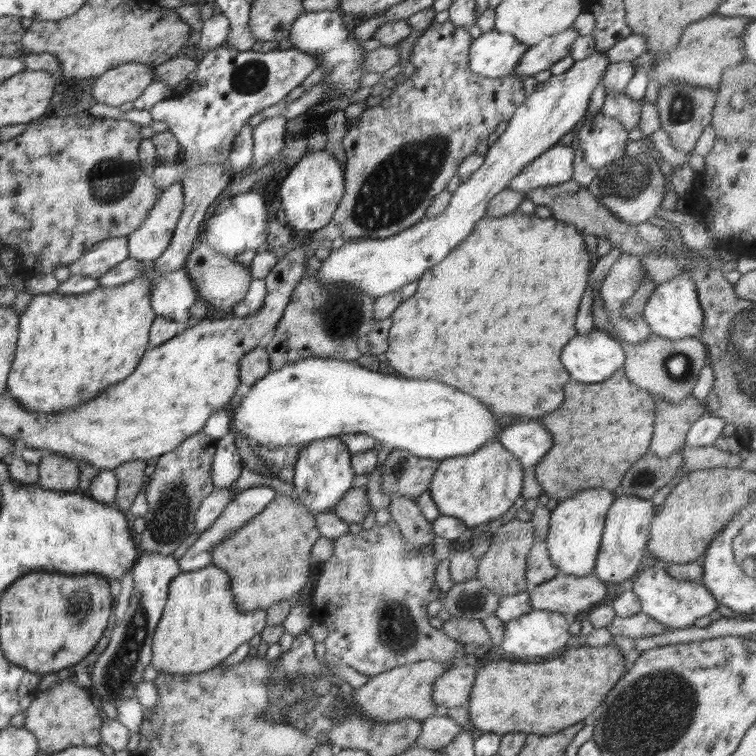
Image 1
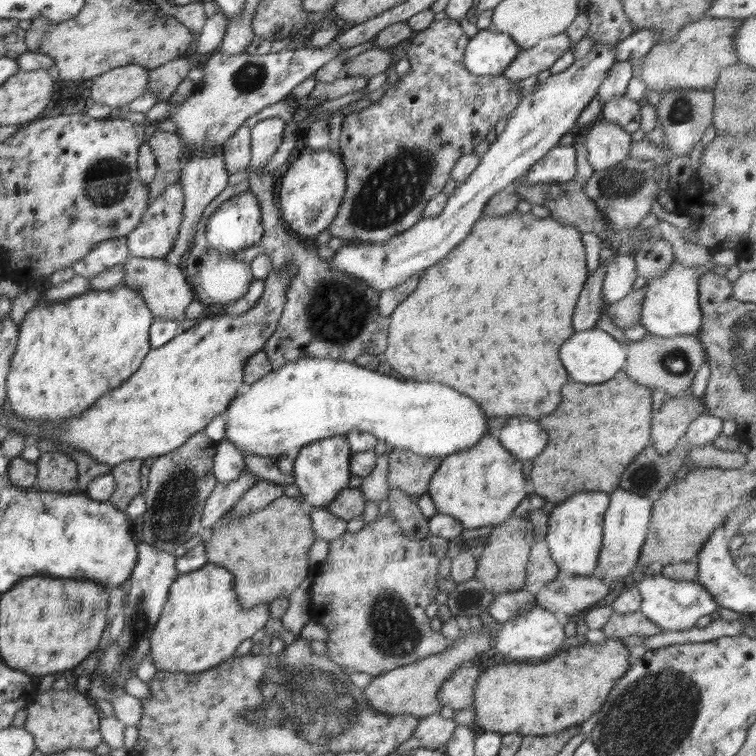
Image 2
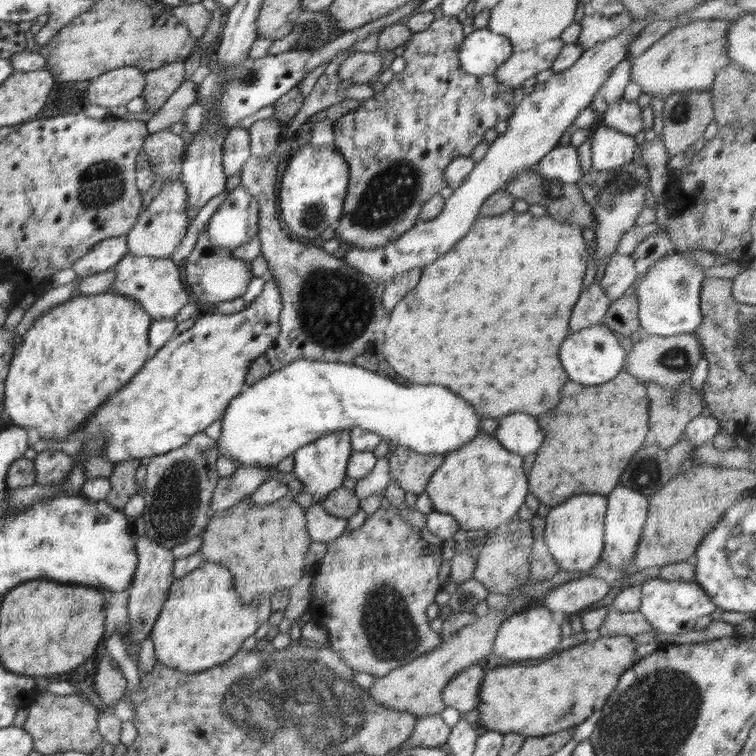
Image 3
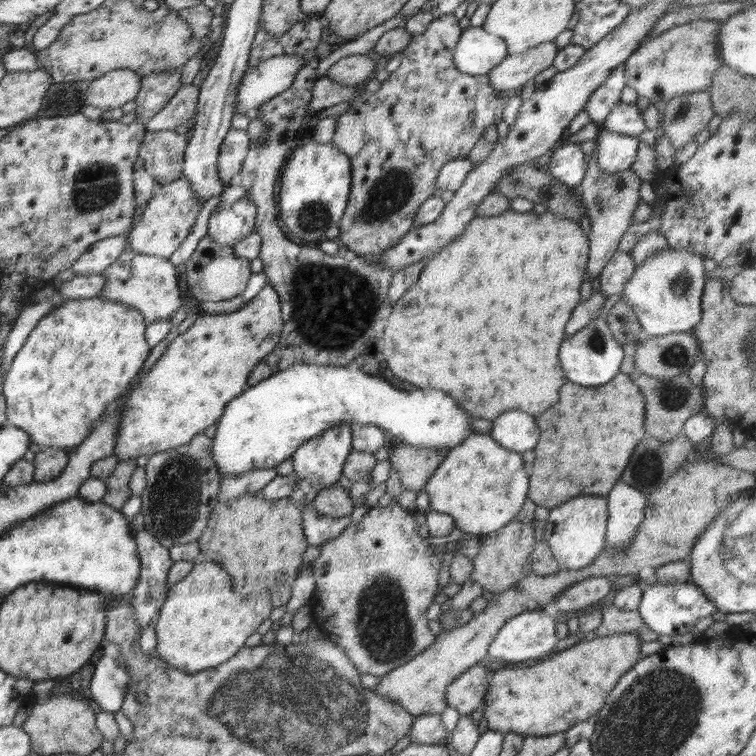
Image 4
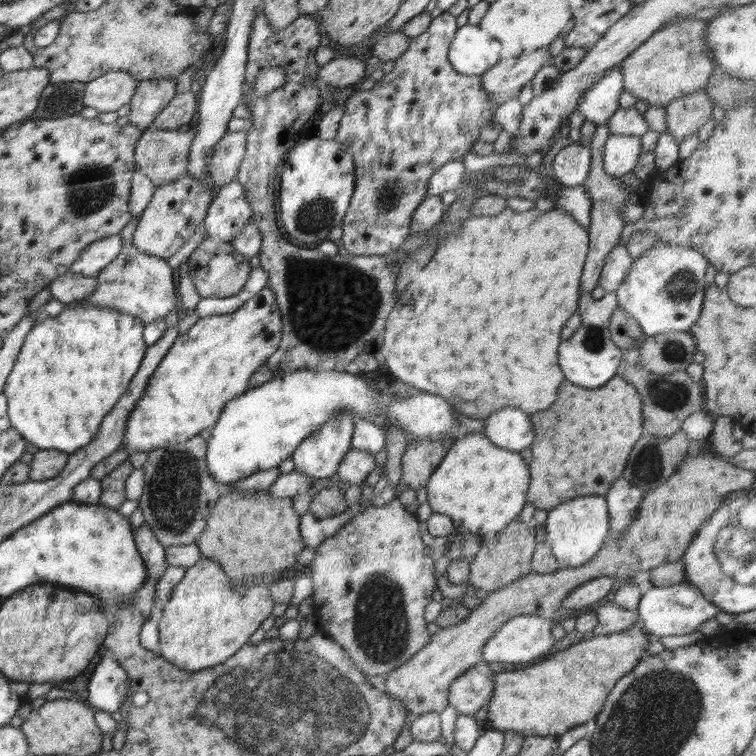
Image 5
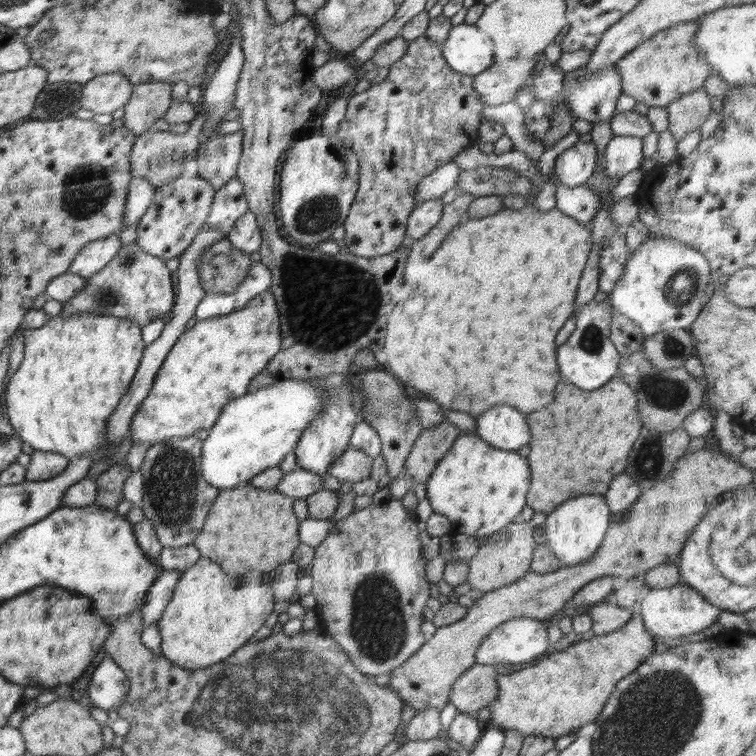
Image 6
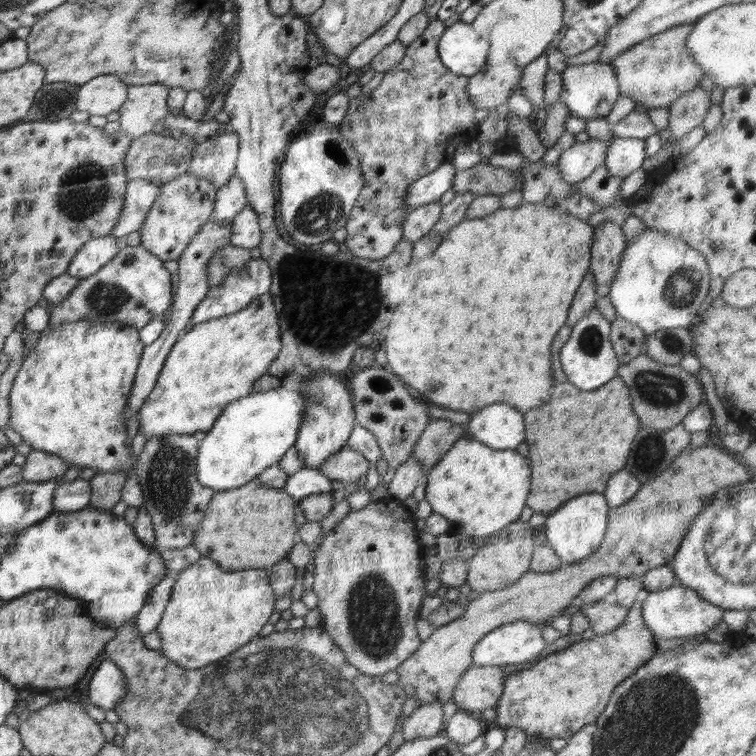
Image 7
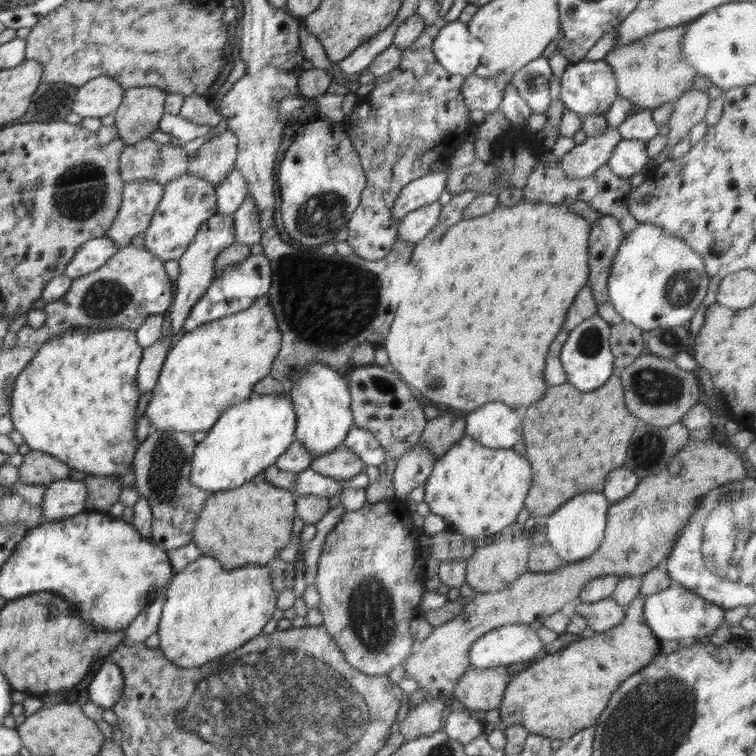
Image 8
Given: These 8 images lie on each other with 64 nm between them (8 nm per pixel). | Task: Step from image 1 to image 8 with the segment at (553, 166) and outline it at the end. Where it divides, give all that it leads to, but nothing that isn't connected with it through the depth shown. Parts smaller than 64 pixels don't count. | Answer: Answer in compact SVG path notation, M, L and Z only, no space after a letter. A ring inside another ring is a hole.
M608 127L593 137L587 136L585 142L577 144L561 158L560 168L572 179L590 176L608 162L622 139L615 127Z

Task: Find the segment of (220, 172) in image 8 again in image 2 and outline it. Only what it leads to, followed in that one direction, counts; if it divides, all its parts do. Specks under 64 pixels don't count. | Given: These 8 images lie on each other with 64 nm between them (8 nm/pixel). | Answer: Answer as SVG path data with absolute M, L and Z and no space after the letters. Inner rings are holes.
M240 126L223 146L223 161L228 174L236 174L248 168L251 161L251 128Z

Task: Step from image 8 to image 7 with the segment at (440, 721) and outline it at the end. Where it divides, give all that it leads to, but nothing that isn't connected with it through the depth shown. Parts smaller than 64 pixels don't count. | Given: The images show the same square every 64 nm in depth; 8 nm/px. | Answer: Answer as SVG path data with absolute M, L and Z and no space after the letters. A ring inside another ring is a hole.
M424 704L416 708L412 715L402 724L404 741L428 738L444 731L443 705Z

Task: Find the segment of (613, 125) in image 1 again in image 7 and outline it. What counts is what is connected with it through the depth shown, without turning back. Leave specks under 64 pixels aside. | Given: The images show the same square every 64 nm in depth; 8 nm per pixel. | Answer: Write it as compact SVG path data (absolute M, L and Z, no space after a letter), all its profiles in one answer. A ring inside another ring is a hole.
M618 138L610 143L605 165L611 175L626 178L644 164L645 142L638 138Z

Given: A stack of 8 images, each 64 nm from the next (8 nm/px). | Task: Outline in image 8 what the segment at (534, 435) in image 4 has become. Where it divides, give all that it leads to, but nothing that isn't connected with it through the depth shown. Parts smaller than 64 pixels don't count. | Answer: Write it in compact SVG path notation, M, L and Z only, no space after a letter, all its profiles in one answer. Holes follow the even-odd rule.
M490 402L466 414L465 434L493 449L510 449L523 434L518 414L502 402Z

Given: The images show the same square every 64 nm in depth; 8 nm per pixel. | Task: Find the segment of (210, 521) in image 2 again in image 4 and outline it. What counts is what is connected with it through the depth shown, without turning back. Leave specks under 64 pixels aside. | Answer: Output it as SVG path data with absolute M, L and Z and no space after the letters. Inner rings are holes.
M277 467L250 470L240 475L221 477L218 491L218 503L255 494L262 490L277 475Z

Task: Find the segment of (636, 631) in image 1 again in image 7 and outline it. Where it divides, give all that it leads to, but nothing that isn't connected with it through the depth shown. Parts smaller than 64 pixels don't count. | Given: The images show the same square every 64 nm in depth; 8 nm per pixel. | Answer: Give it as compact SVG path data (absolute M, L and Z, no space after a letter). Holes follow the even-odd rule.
M598 601L595 603L584 603L580 611L586 618L589 618L591 629L595 634L601 635L617 629L624 622L629 608Z

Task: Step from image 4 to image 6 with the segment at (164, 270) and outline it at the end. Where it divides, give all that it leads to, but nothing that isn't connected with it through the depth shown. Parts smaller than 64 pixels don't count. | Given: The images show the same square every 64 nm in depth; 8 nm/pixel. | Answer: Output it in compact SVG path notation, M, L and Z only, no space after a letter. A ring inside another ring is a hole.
M132 244L120 249L103 270L88 279L88 283L81 291L62 303L59 314L70 316L81 312L98 316L117 316L129 318L143 327L150 321L162 319L174 303L175 291L172 287L172 276L165 261Z

